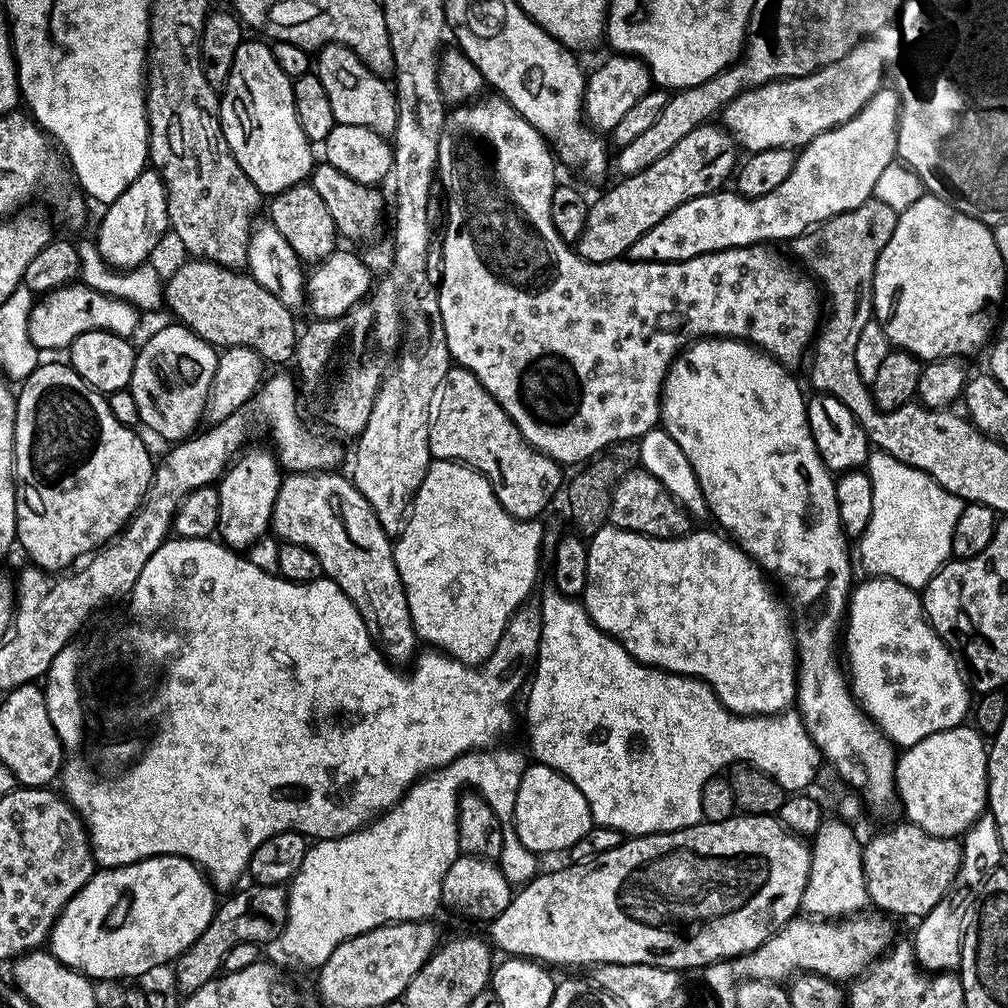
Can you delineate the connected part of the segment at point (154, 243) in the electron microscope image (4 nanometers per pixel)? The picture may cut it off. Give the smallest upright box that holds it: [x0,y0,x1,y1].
[94,170,169,270]

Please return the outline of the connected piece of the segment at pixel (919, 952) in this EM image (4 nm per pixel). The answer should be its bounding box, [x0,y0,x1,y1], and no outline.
[914,814,1006,974]

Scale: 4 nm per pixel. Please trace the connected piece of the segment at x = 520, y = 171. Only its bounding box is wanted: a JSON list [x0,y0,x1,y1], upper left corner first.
[438,94,822,466]

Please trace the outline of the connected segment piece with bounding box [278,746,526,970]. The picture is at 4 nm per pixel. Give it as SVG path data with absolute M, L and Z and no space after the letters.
M496 746L491 750L477 750L467 752L465 756L460 756L452 764L448 764L445 768L438 768L435 772L429 772L427 776L416 781L409 788L405 796L401 798L397 804L390 809L389 812L379 816L373 820L371 824L367 824L364 828L358 829L357 832L346 834L337 840L317 840L309 847L306 858L302 858L302 870L298 870L296 877L287 885L288 889L288 917L286 918L286 926L284 933L281 934L278 941L278 947L285 952L292 960L297 960L300 964L312 970L319 970L324 963L330 958L330 954L334 954L334 950L342 942L346 942L355 936L366 934L370 930L374 930L383 924L398 924L403 920L427 920L435 917L436 907L441 907L441 894L443 879L446 872L458 856L461 855L458 846L458 802L462 793L471 786L475 791L479 792L482 798L486 798L486 802L494 810L494 814L501 818L511 818L514 814L514 806L518 798L518 786L524 777L526 767L526 756L520 752L515 752L512 748L500 748L504 746Z

